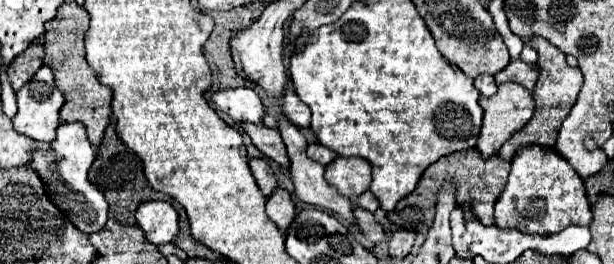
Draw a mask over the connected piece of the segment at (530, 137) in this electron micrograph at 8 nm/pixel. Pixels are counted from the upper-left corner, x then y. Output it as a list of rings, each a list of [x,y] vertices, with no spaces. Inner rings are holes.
[[[528,38],[524,44],[532,46],[536,52],[538,52],[538,70],[540,70],[540,78],[534,86],[534,100],[536,100],[536,110],[534,110],[534,116],[532,120],[522,128],[518,130],[498,152],[498,156],[502,160],[512,160],[516,156],[516,150],[522,150],[524,146],[548,146],[552,148],[554,142],[556,142],[556,136],[558,136],[558,130],[560,130],[560,124],[564,122],[564,118],[570,114],[574,102],[576,102],[576,96],[582,88],[582,72],[578,68],[572,68],[566,64],[564,60],[564,54],[552,46],[548,40],[544,38]]]

